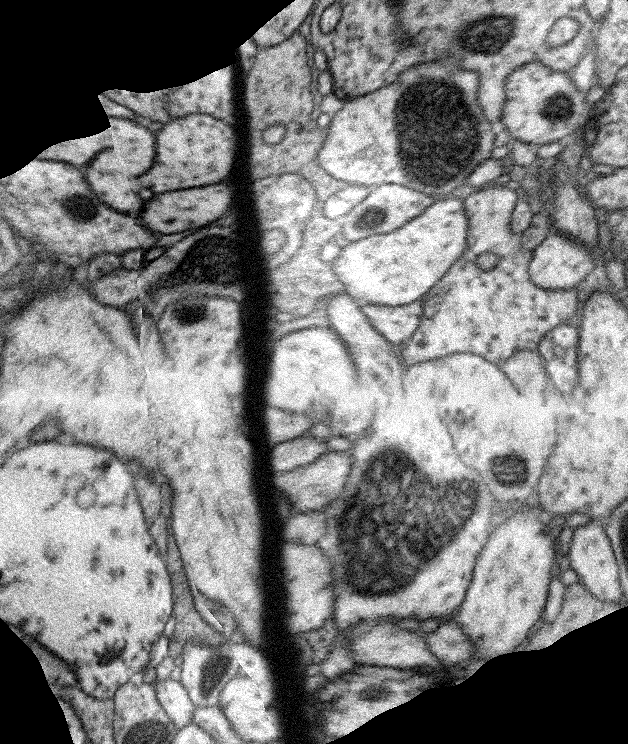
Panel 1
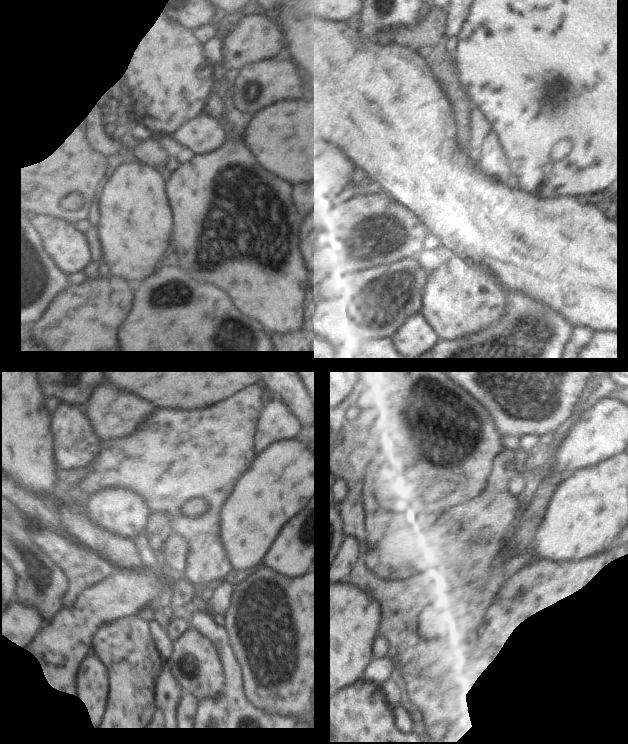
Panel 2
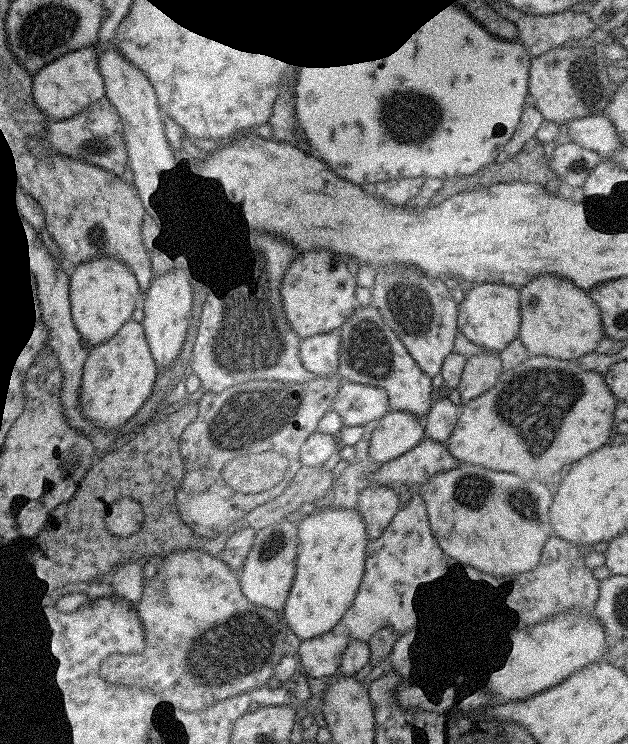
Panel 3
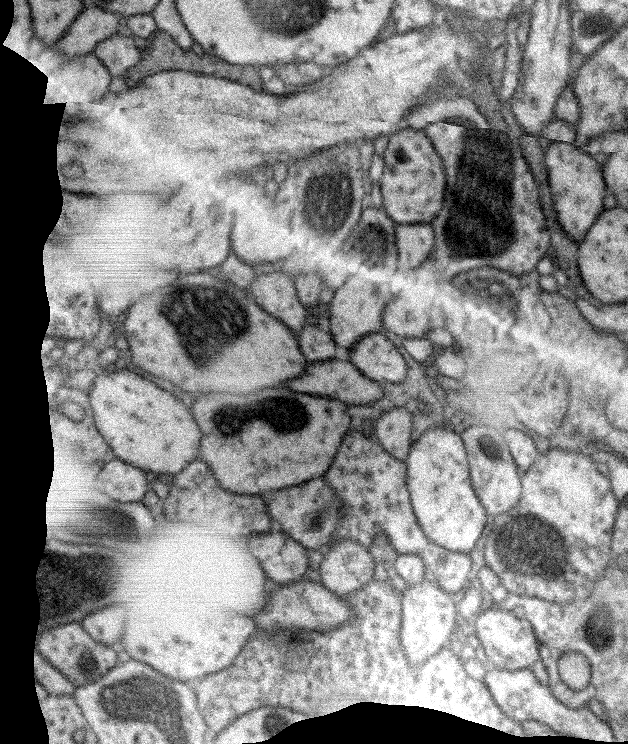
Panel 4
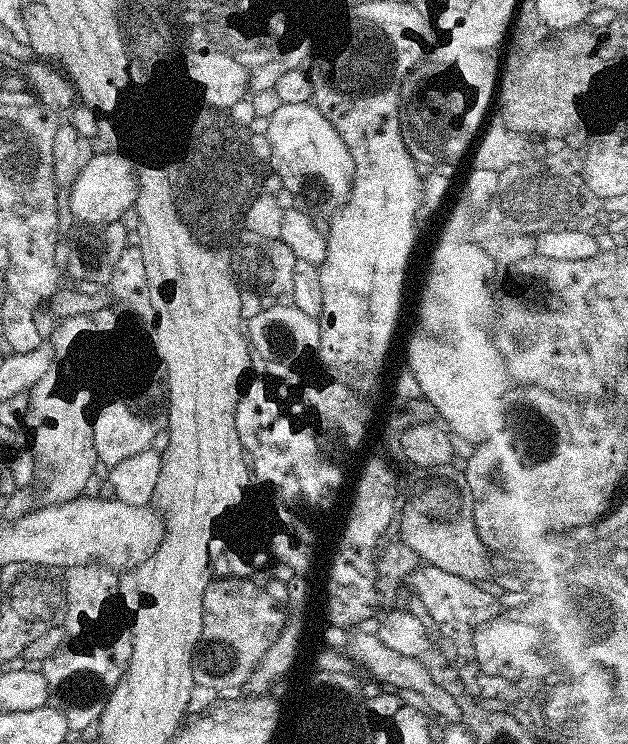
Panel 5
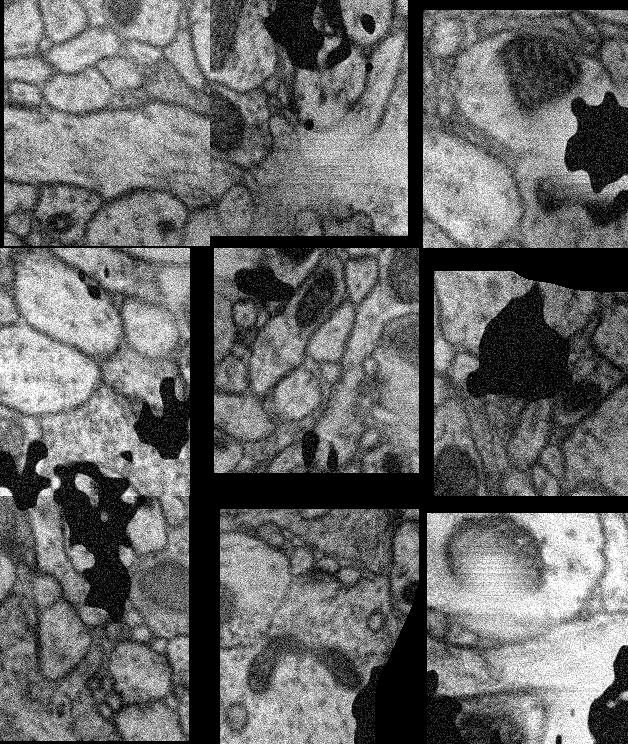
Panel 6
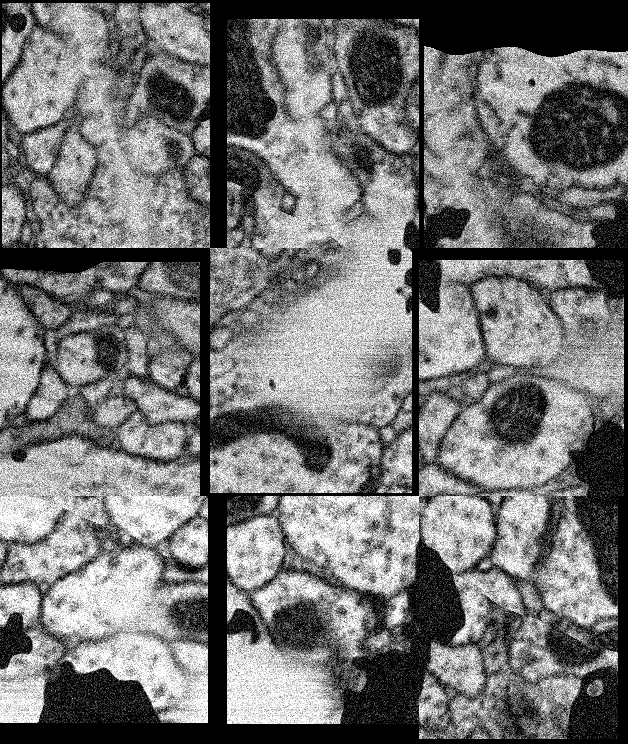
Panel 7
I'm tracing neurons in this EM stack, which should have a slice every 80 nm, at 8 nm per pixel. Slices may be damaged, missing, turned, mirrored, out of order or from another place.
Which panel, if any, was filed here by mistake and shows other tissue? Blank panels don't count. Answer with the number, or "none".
5

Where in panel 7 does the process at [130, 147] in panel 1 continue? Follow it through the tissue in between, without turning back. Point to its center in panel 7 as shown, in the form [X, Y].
[456, 529]

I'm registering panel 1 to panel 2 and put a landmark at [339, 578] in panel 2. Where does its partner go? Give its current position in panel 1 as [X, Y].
[348, 188]

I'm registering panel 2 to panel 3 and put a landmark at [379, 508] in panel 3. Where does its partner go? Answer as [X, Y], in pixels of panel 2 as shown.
[278, 426]

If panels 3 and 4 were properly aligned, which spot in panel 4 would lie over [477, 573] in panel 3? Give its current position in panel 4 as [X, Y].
[283, 498]

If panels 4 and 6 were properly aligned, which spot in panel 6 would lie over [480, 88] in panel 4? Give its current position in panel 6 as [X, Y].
[478, 431]

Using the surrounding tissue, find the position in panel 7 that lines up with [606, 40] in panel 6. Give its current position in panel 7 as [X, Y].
[457, 390]

